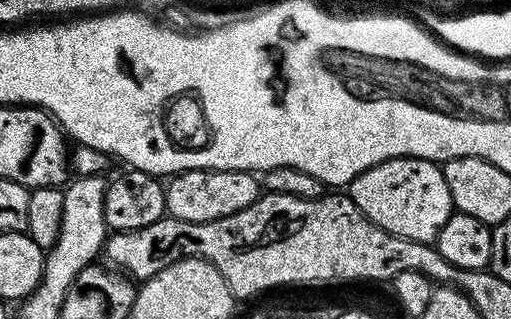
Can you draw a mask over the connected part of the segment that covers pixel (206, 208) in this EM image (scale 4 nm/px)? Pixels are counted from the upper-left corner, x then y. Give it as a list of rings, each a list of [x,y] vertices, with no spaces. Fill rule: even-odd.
[[[187,169],[166,182],[167,213],[189,223],[209,223],[245,211],[261,195],[261,181],[254,172],[242,169]]]

